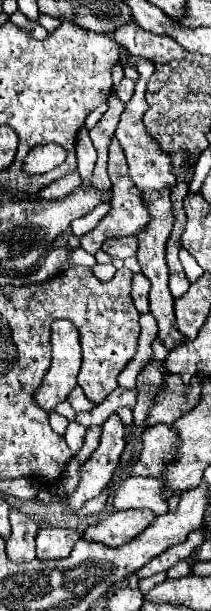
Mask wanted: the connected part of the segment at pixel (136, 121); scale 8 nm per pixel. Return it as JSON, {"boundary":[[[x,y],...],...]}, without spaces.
{"boundary":[[[122,56],[120,64],[122,66],[134,66],[136,62],[136,70],[138,70],[138,82],[136,82],[136,92],[130,98],[130,102],[126,102],[126,110],[120,118],[118,130],[116,130],[116,138],[126,154],[128,166],[130,166],[130,178],[134,182],[134,186],[140,190],[140,198],[144,202],[144,206],[148,208],[150,214],[150,222],[146,224],[144,230],[138,232],[138,264],[144,272],[144,276],[152,282],[150,288],[150,314],[156,318],[158,322],[158,336],[166,342],[168,350],[172,350],[180,340],[184,340],[178,334],[176,328],[176,318],[174,318],[174,298],[168,290],[168,268],[166,268],[166,260],[164,260],[164,248],[166,248],[166,240],[172,232],[172,224],[174,224],[174,216],[172,216],[172,204],[170,204],[170,190],[174,188],[176,176],[172,174],[172,162],[170,162],[170,154],[164,152],[158,142],[150,136],[150,132],[146,130],[142,116],[146,112],[146,84],[150,80],[150,76],[154,74],[154,64],[150,64],[146,58],[134,58],[134,56]]]}

